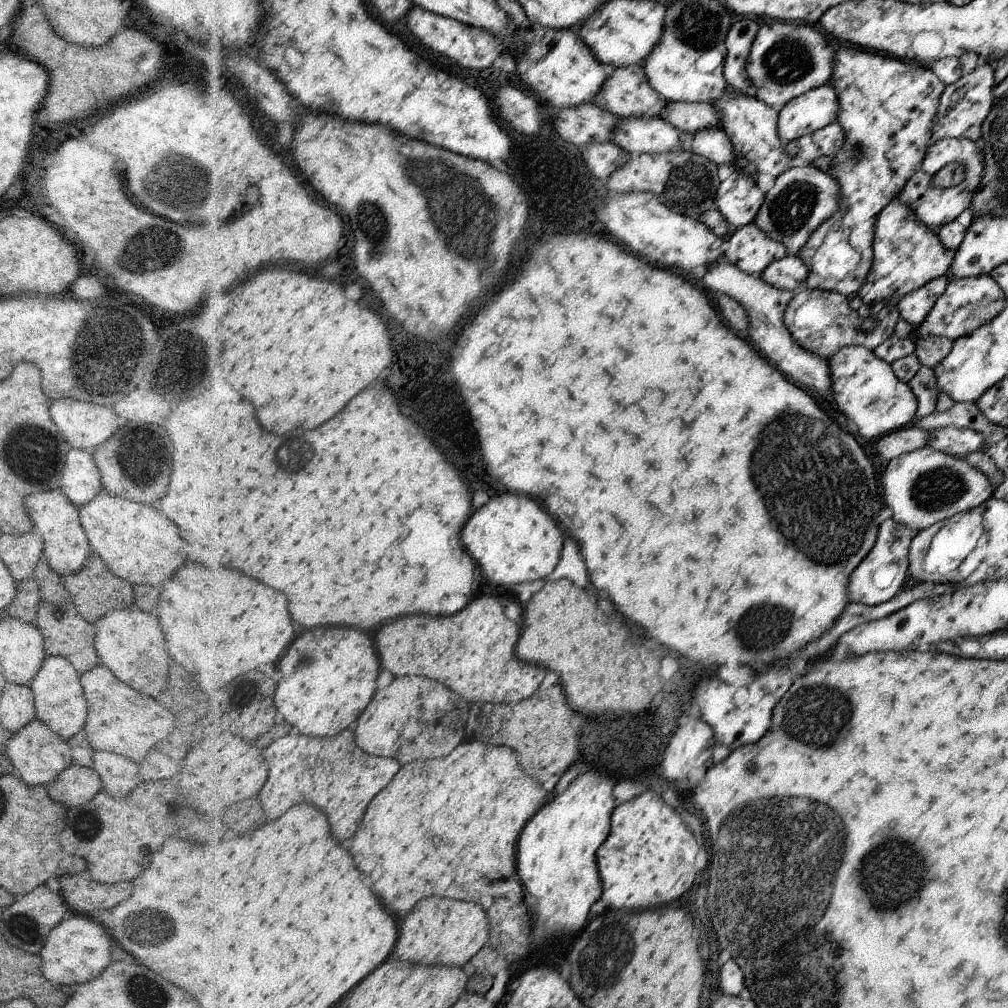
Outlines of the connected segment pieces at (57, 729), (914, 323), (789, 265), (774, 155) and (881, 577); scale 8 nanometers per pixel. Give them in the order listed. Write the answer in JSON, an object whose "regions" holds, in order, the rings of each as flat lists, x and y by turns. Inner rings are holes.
{"regions":[[[47,656,30,687,34,693,36,719,49,726,50,730,67,741,84,728,88,718,88,702,84,696,80,675,70,664,70,660]],[[949,275,941,276,900,299,898,312,913,329,917,329,928,318,936,301,944,294,950,279]],[[788,254,786,257,772,262,759,276,772,286,798,292,806,285,809,267,798,255]],[[738,91,726,92,722,98,712,102,712,106,720,112,720,127,728,135,735,151,743,156,750,168,758,172,757,185,765,192,774,186,776,178,790,168,790,156,786,152,785,142,778,136,778,122,780,114,764,101,752,94,743,94]],[[894,519,882,522,882,532,878,534,878,546,874,546,874,550,870,551,865,560,858,564,854,573,850,574,850,578,854,580,848,586,850,602,876,606,897,596,908,574,910,538,912,538,910,530,898,525]]]}

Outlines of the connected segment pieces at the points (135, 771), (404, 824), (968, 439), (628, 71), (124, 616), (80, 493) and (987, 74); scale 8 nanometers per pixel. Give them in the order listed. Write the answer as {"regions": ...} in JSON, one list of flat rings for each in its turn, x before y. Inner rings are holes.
{"regions":[[[95,751,93,769,99,774,103,788,116,800,126,798,143,779,139,763,108,751]],[[462,742,462,746,458,746,448,756,403,765,402,772,392,781,392,784,374,798,366,815,366,822,362,824,362,830,354,838,352,854,360,866,360,870,364,870,364,874,370,876,372,886,374,886,374,890,378,890,378,896,384,900,383,903,386,906,394,906,392,911,395,913,400,911,402,914,410,914,414,910,414,906,418,906,420,900,424,900,428,896,450,896,451,899,458,898,459,901,468,902,478,902,480,896,490,895,494,899,510,899,514,896,520,900,520,898,526,898,526,887,522,884,522,879,518,874,518,842,521,840,521,833,524,832,526,825,533,820,533,817,543,806,546,806,546,802,550,802,551,798,549,786,543,786,535,781,531,774,526,774,516,752,511,748,502,745,482,744,482,742],[482,886,486,886,486,894,478,894,478,890,482,890]],[[956,426,930,430,930,440,928,440,930,448,961,459,972,454,972,452,982,451,984,444,986,444,986,441,980,432]],[[638,64,611,69,609,78,606,78,605,86,598,90,593,102,604,110,610,111,613,115,624,116,624,118,660,117,666,108,666,100,654,88,650,88,643,65]],[[134,608,109,609,98,622,94,638,94,648,101,664,106,665,112,674,142,694,156,698,166,690,170,680,168,672,168,652,162,626,156,614,145,613]],[[71,447,65,462,61,488,66,498,78,508,96,498,100,491,101,476,93,455]],[[979,62,972,72,963,74,958,78,958,82,946,85,944,94,940,97,938,103,938,112,936,112,936,118,934,118,930,145,944,140,944,138,965,138,974,142,980,140,982,122,986,120,988,112,994,106,994,73,994,65,987,62]]]}

